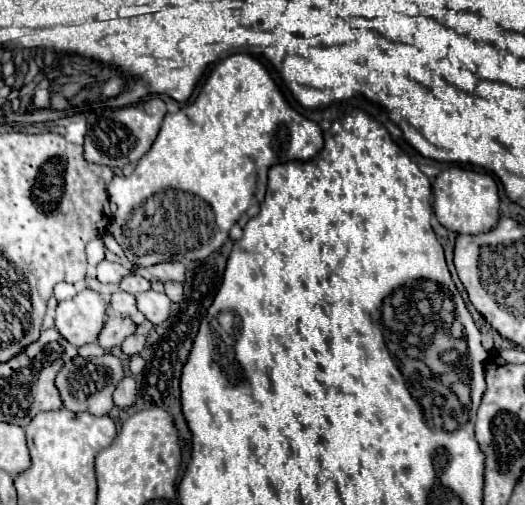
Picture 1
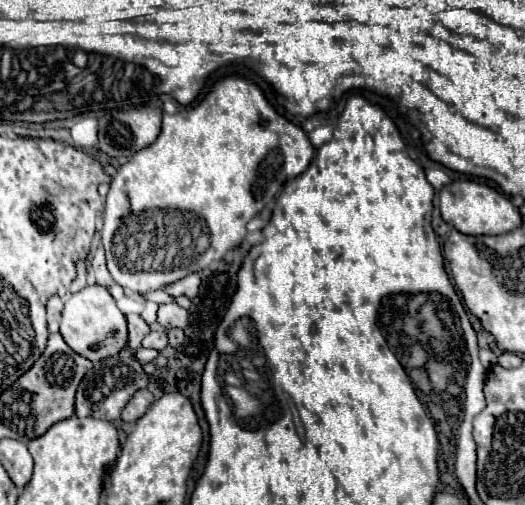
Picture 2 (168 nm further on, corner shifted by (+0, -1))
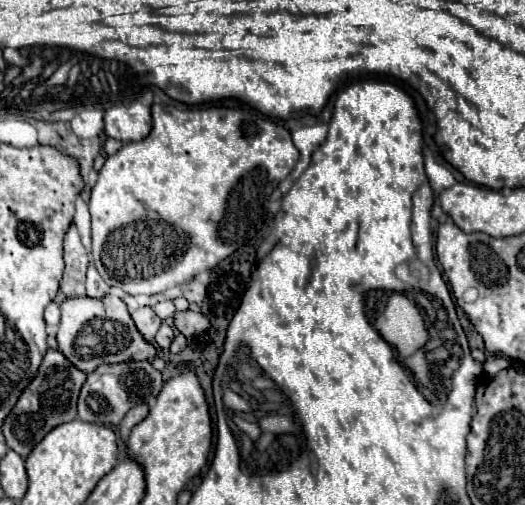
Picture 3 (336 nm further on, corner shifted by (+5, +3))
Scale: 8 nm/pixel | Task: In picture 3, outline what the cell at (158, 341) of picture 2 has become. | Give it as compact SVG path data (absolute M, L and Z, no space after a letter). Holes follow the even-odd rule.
M161 324L159 332L157 332L157 336L155 336L155 342L157 342L161 348L167 350L167 348L171 346L171 342L173 342L173 336L175 336L173 326L169 326L169 324Z

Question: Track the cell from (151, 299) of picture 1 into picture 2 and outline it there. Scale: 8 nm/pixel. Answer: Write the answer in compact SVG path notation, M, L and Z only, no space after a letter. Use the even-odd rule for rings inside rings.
M160 304L158 308L158 324L164 328L186 328L188 324L188 310L180 308L178 304Z

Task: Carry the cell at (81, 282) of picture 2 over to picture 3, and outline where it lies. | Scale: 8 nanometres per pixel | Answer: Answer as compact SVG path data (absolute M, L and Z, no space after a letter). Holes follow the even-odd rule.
M71 224L65 234L63 258L65 258L65 272L61 278L61 290L65 298L85 296L85 272L89 266L89 256L81 244L75 224Z

